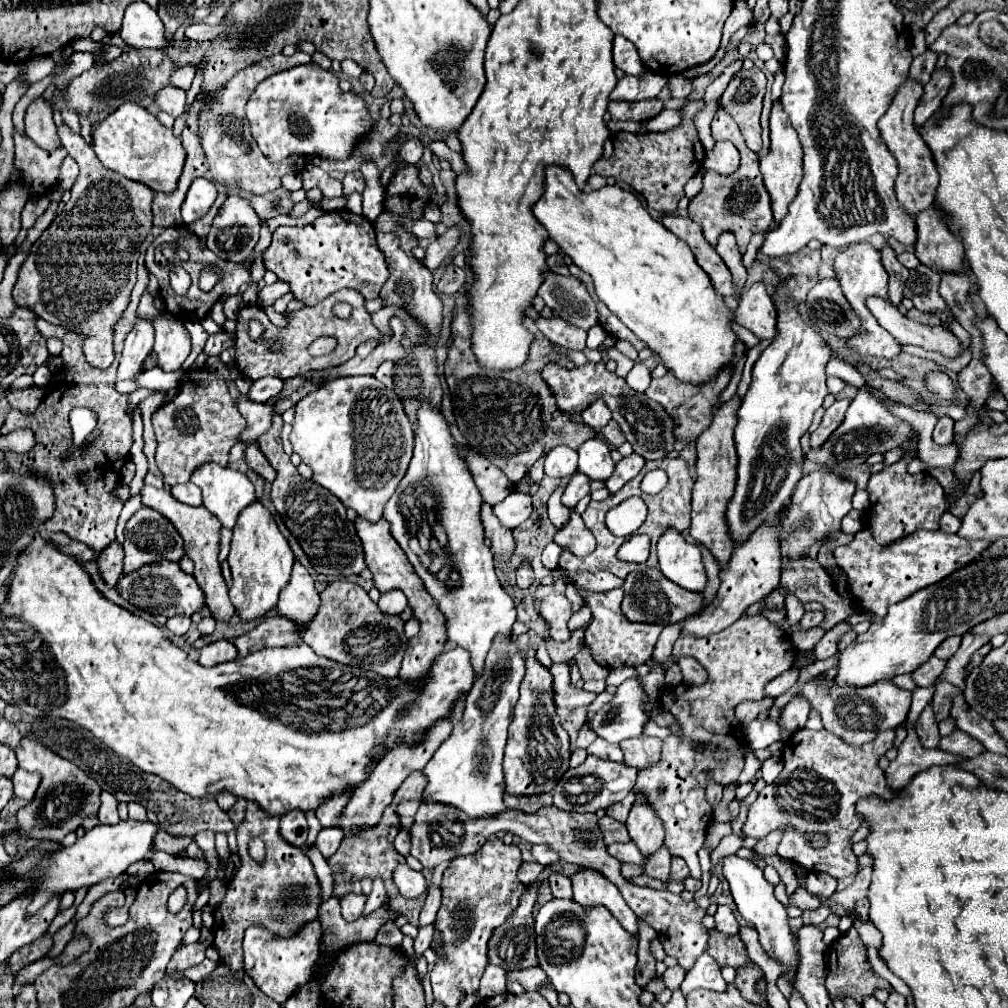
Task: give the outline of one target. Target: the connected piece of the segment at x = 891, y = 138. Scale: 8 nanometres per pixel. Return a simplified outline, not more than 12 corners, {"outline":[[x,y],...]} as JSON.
{"outline":[[922,84],[898,86],[878,122],[898,160],[898,202],[934,204],[938,170],[912,122]]}

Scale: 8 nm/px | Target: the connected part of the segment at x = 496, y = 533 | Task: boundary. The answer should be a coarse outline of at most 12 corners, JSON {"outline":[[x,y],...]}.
{"outline":[[482,504],[482,524],[496,560],[508,562],[516,542]]}

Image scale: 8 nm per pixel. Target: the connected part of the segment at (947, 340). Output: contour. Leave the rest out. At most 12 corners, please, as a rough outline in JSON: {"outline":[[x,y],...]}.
{"outline":[[878,296],[866,308],[900,344],[958,356],[958,338],[942,326],[908,320]]}

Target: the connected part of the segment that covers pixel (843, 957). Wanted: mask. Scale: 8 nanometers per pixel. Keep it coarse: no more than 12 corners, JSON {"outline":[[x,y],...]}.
{"outline":[[858,932],[830,946],[830,996],[860,1002],[890,988],[872,972]]}

